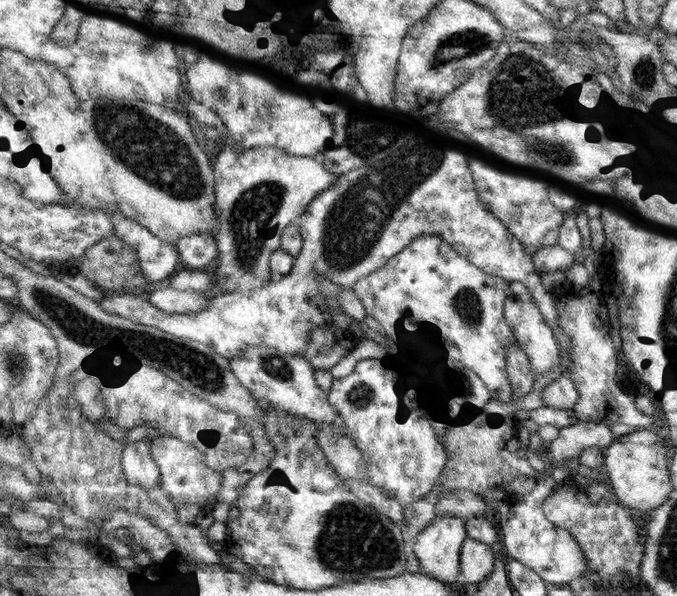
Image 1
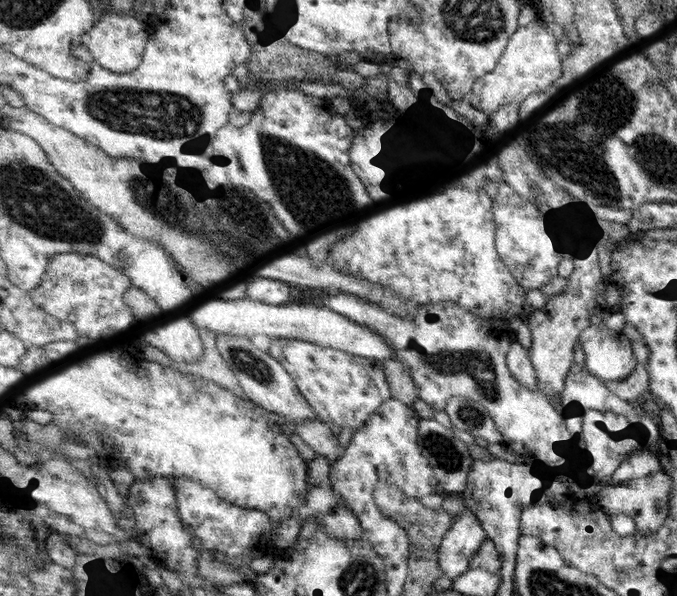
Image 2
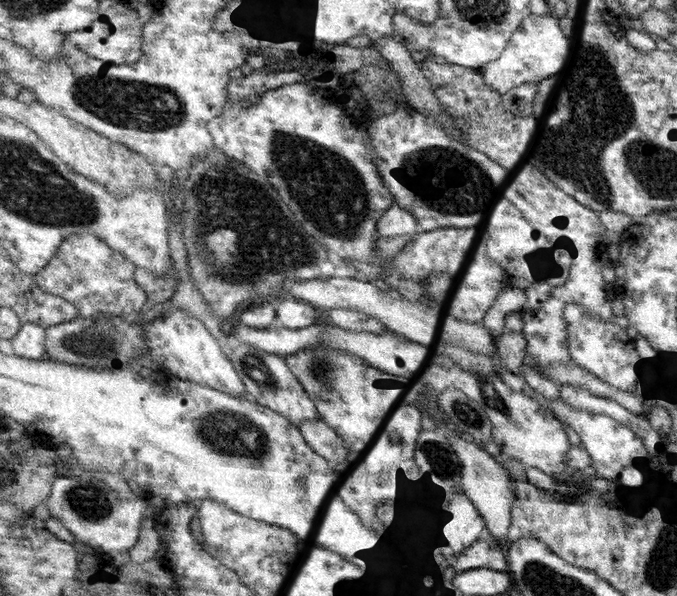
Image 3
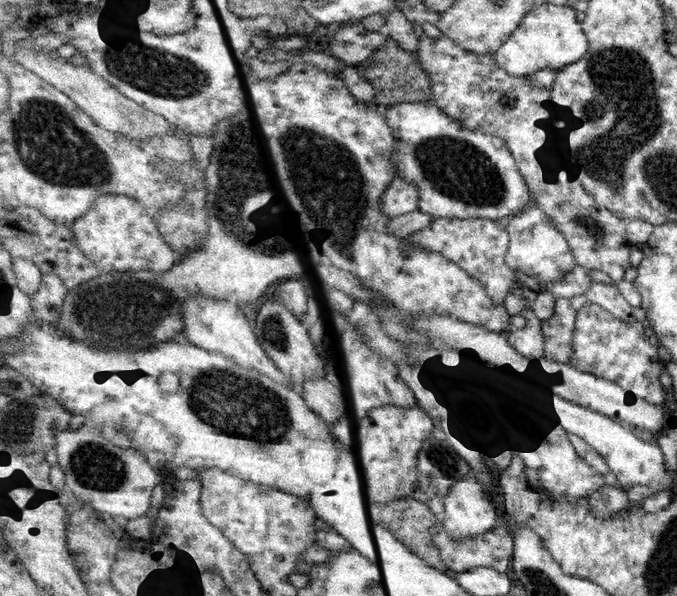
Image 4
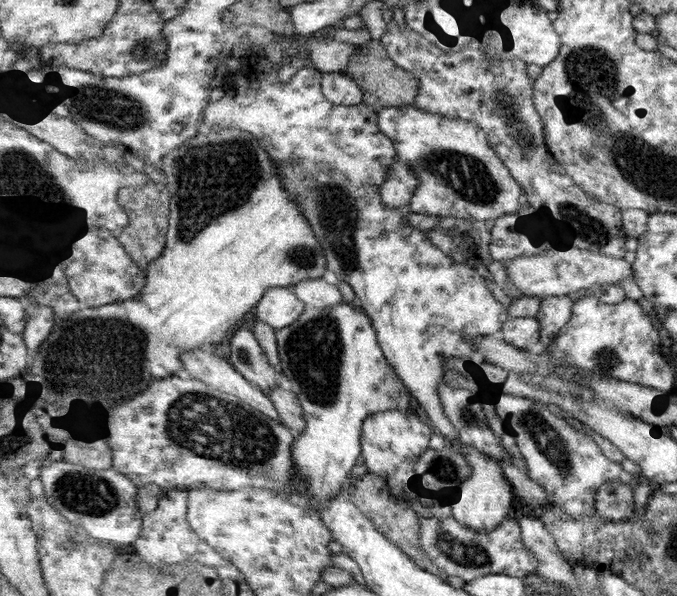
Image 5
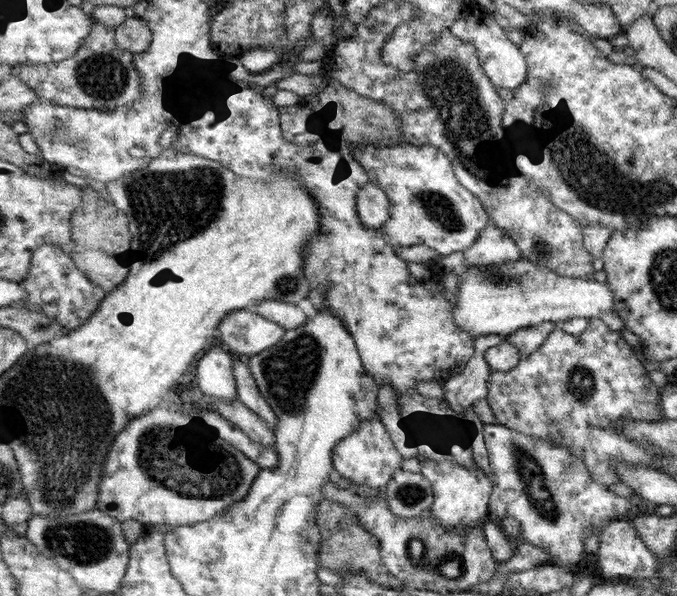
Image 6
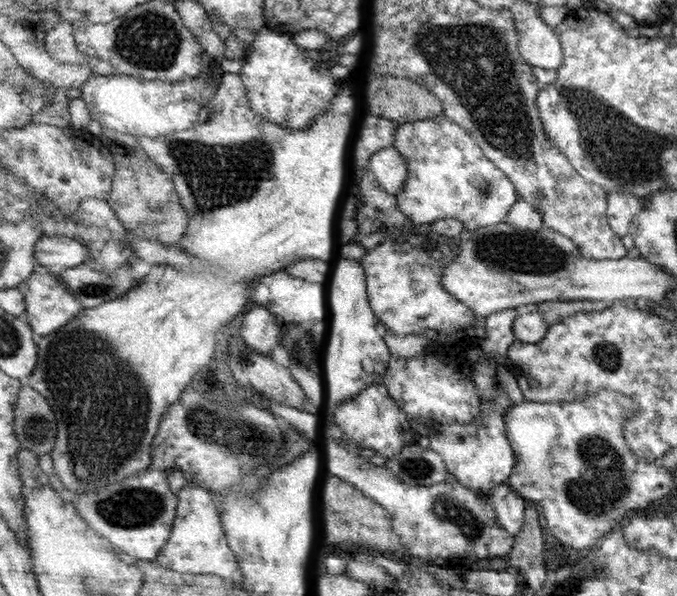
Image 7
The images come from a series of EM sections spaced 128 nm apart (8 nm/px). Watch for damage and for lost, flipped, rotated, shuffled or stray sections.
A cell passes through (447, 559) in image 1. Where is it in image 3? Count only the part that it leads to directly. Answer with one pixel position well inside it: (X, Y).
(461, 525)

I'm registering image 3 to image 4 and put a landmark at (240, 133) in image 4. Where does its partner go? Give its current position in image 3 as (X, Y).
(206, 163)

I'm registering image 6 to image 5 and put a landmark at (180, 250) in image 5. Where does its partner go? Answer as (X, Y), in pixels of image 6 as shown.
(142, 279)

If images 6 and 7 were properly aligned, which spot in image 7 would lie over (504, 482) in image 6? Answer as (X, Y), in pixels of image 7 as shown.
(523, 458)

